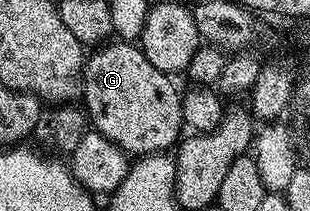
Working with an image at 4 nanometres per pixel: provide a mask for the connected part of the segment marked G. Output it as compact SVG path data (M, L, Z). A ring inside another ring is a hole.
M130 41L107 42L91 55L94 56L91 59L89 56L85 60L80 84L81 98L86 98L84 110L88 116L89 126L104 137L108 137L108 141L112 141L130 157L169 152L179 142L184 131L182 95L174 84L175 80L160 69L156 69L156 65L152 65L152 61L144 57L141 46Z

